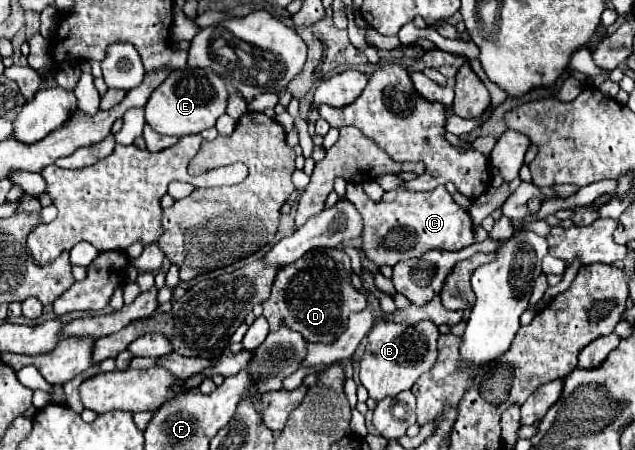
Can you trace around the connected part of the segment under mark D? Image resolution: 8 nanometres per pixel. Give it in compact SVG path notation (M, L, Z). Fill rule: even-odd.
M339 248L309 250L291 266L281 266L269 300L261 304L269 330L275 332L285 324L289 330L301 332L307 342L333 342L345 330L347 316L365 308L363 296L353 288L349 276L351 260Z

